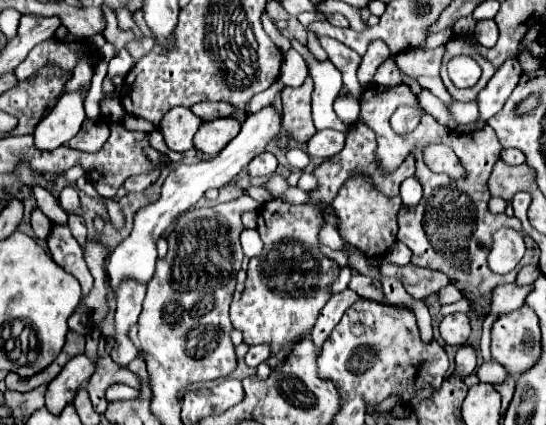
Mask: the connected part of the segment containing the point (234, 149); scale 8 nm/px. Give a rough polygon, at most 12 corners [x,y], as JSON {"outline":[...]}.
{"outline":[[269,105],[211,161],[169,167],[159,201],[109,257],[123,279],[149,283],[155,241],[209,189],[222,189],[281,133]]}

